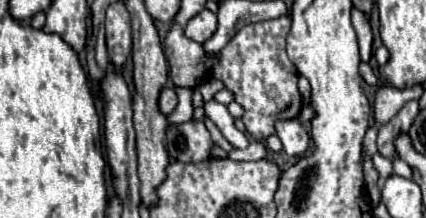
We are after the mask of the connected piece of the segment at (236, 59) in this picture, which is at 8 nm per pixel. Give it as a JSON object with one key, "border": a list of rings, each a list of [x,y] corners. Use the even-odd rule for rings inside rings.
{"border":[[[290,16],[248,24],[220,50],[220,56],[212,68],[212,76],[220,78],[234,94],[234,100],[244,106],[244,126],[256,140],[274,134],[276,118],[296,118],[302,110],[302,98],[296,88],[298,72],[286,56],[288,32]]]}

